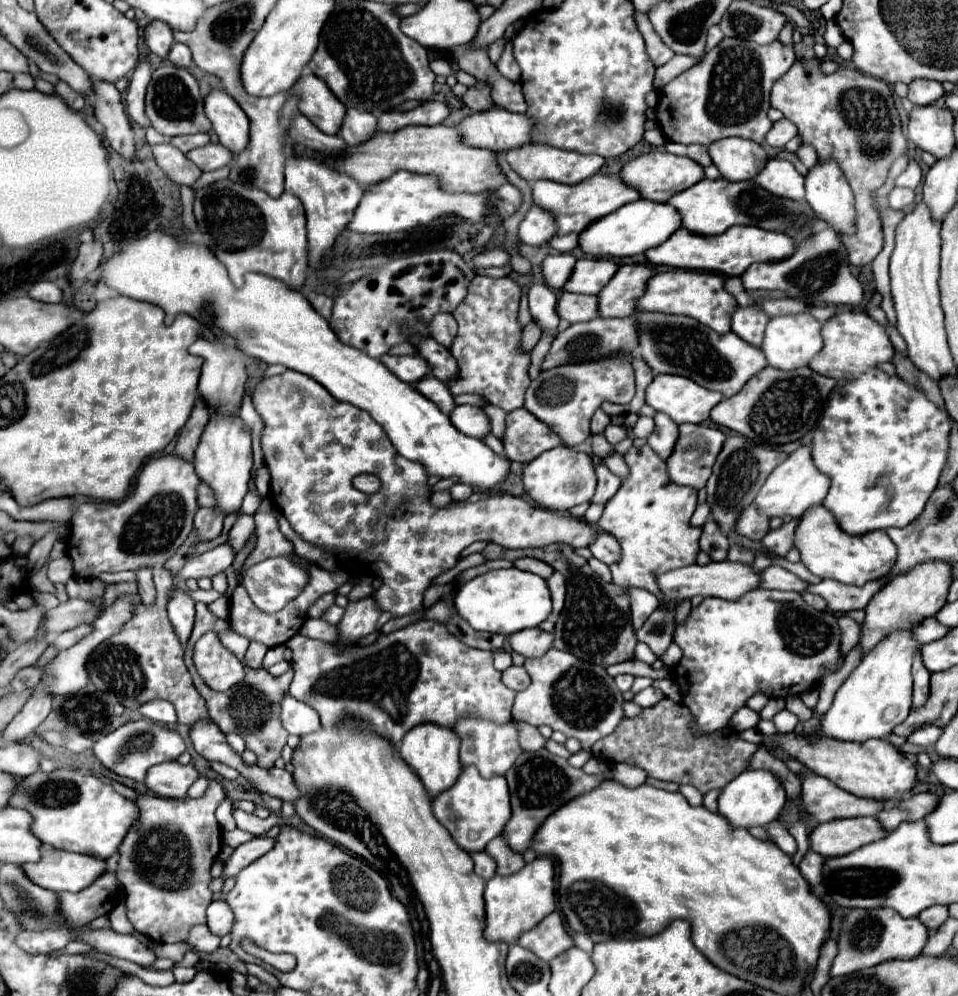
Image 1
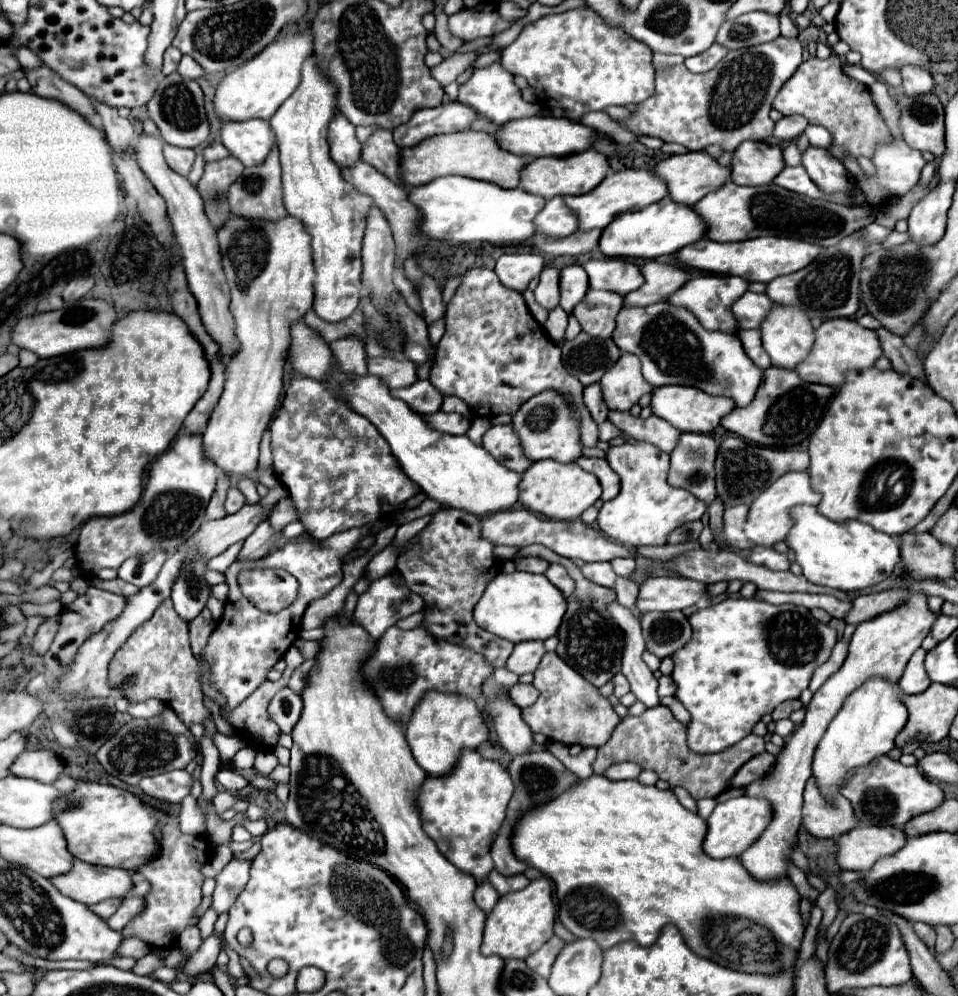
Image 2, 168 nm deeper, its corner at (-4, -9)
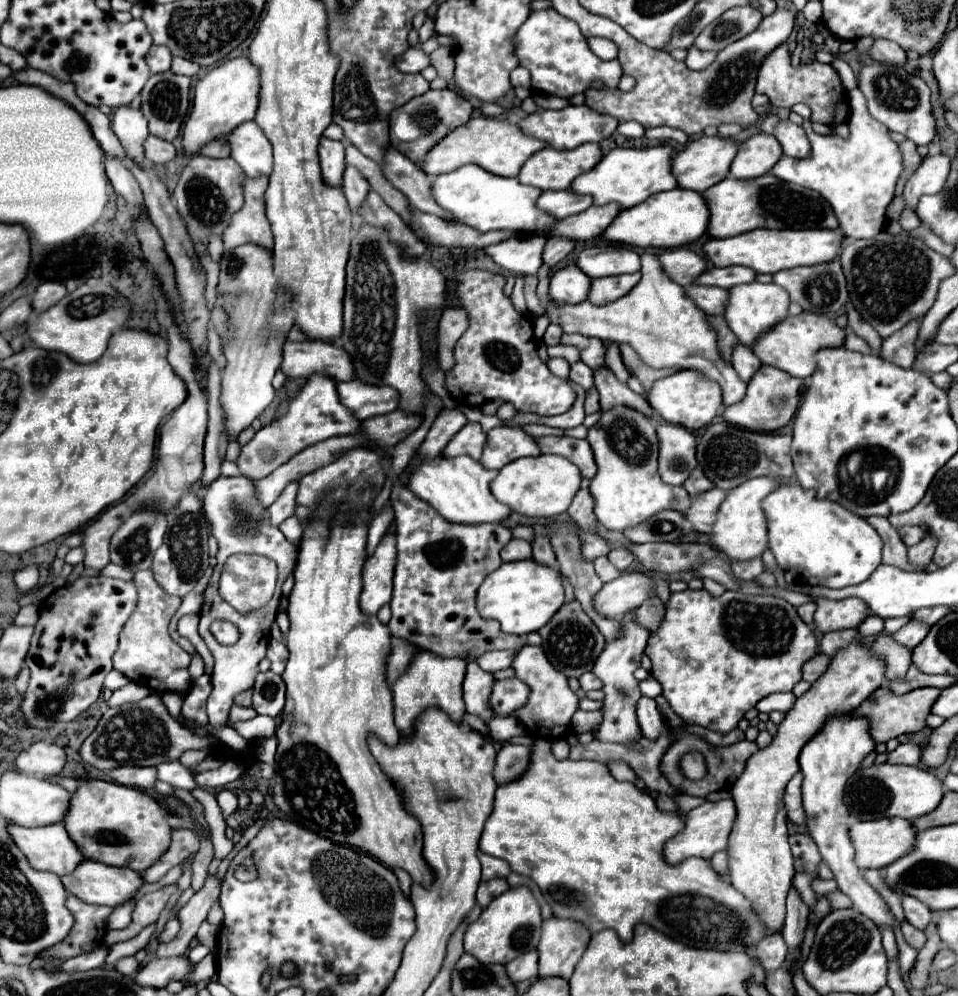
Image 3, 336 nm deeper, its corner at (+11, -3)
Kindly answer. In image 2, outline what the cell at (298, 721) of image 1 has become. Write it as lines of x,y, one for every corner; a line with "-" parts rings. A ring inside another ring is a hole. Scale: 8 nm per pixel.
284,687
274,695
274,699
268,705
268,713
272,721
280,727
282,733
290,733
296,721
300,719
302,713
302,699
290,687

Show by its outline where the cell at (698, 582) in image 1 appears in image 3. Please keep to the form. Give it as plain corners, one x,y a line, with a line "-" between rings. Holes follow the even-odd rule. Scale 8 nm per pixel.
625,573
603,585
603,589
595,597
595,609
605,617
621,619
629,609
637,609
639,605
643,605
647,599
653,597
657,597
657,587
647,573

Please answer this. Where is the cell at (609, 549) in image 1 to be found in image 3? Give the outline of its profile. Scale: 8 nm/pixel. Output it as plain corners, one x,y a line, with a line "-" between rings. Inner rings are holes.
625,549
611,551
607,557
609,557
609,561
611,561
619,571
625,571
625,569
633,563
633,559
635,559
635,557
633,557
629,551
625,551

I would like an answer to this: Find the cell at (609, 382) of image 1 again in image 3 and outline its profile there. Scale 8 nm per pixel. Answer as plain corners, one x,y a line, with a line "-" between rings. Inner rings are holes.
495,427
487,433
487,447
483,451
481,463
489,469
501,469
505,463
525,455
541,455
541,447
533,435
529,435
521,427

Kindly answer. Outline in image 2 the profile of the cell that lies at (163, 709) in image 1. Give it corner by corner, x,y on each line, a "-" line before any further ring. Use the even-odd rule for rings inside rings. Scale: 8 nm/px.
146,699
146,701
140,701
140,703
132,703
128,707
128,713
132,717
142,717
142,719
160,715
162,711
164,711
164,703
160,703
158,699

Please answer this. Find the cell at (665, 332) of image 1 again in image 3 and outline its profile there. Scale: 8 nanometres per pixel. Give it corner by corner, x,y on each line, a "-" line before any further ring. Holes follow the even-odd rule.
643,255
641,257
641,281
621,299
597,307
589,301
583,301
579,305
555,305
551,301
547,315
551,317
551,323
561,325
565,333
583,333
591,337
599,337
603,341
613,343
627,343
631,345
639,359
653,367
653,369
691,369
697,371
703,377
711,377
711,381
719,383
723,389
723,405
733,405
743,399
745,395
745,381
741,381
733,369
733,365
723,359
719,343
717,343
717,331
711,327
707,313
701,311
687,295
685,289
669,277
665,277
659,261
655,255

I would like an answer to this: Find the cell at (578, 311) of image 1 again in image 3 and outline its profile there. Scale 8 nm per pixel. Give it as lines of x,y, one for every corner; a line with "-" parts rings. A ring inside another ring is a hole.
641,273
593,279
587,301
593,305
607,305
607,303
623,297
625,293
629,293
629,289
633,289
633,285
637,285
639,279
641,279

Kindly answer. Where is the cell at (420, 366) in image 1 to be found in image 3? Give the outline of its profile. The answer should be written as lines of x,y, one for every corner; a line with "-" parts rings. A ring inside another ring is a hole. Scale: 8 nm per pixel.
285,341
281,371
289,377
309,377
311,373
329,373
337,381
353,381
353,357
333,343
325,341

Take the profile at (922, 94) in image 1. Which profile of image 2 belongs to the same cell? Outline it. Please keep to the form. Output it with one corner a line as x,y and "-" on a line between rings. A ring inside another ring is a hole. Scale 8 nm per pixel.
904,67
902,69
902,89
906,95
928,95
934,89
934,79
922,67

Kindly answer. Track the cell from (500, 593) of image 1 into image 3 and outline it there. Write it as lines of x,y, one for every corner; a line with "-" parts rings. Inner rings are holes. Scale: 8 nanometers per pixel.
531,559
503,563
499,569
491,571
477,591
477,611
485,619
501,623
503,633
527,635
539,631
549,617
563,605
565,591
561,583
561,571
537,565

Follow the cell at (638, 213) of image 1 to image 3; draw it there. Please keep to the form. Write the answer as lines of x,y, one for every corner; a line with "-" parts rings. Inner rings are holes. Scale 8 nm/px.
671,189
651,195
649,199
645,199
641,205
633,209
623,209
617,215
617,219
601,233
601,239
625,243
631,247
643,247
643,249
647,247
669,249
699,239
705,233
707,225
709,225
709,209
705,209
701,195
695,191

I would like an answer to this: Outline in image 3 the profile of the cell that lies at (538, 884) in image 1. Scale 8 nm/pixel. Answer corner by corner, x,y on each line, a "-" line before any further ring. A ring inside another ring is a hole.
525,885
511,887
505,893
501,893
499,897
495,897
489,903
489,907
483,909
479,919
467,927
465,953
473,955
485,963
505,965
513,957
519,957
519,955
527,953
529,949
537,947
537,943
541,939
541,925
543,925
543,919
539,913
539,905
537,905
533,893
529,891
529,887
525,887

